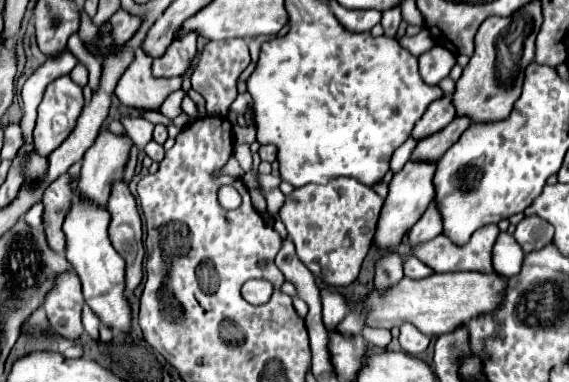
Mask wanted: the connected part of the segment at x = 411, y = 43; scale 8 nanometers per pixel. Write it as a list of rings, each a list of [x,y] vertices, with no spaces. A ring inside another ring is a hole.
[[[422,29],[422,31],[420,31],[418,35],[414,35],[414,37],[404,35],[404,37],[400,37],[398,41],[400,41],[400,45],[402,45],[404,49],[408,49],[414,57],[422,55],[428,47],[436,45],[436,43],[434,43],[434,39],[432,39],[432,35],[428,33],[428,29]]]

